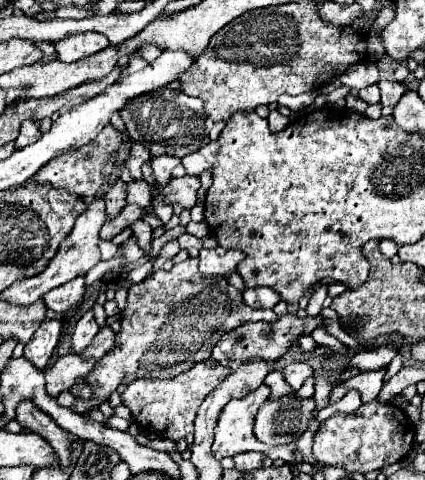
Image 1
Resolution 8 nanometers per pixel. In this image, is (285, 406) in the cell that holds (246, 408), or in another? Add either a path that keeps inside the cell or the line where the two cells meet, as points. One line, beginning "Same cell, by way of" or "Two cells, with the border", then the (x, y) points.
Two cells, with the border (271, 396), (257, 412), (254, 423), (255, 436), (259, 442), (266, 445), (295, 444)

